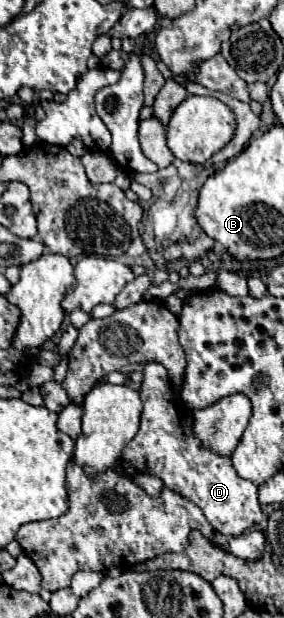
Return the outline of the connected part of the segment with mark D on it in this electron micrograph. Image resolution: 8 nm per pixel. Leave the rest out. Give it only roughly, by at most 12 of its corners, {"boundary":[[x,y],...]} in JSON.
{"boundary":[[157,362],[141,428],[123,448],[139,472],[193,500],[225,548],[263,556],[257,488],[199,446],[191,410]]}

